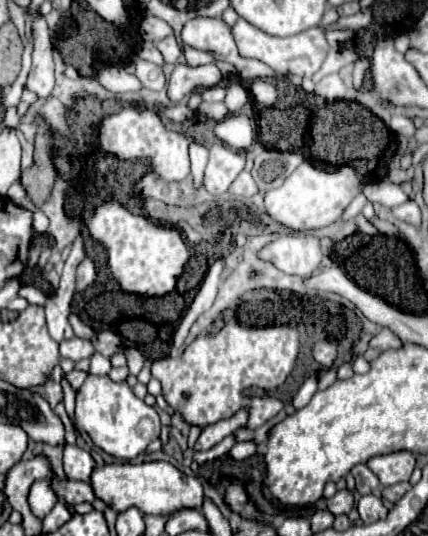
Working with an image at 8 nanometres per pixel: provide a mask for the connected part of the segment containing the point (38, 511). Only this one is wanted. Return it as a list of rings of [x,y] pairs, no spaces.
[[[36,481],[30,489],[30,495],[28,495],[28,501],[30,501],[30,509],[36,517],[44,519],[48,515],[48,511],[54,507],[54,503],[58,501],[58,497],[54,495],[54,491],[50,489],[48,481]]]

